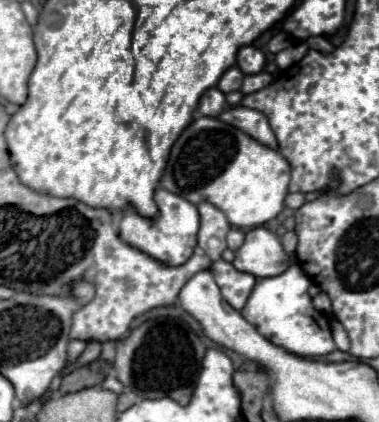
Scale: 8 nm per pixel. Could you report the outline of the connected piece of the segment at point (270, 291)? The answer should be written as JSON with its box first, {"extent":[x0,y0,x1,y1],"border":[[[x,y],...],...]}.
{"extent":[242,264,336,356],"border":[[[298,264],[290,266],[280,276],[258,280],[246,306],[242,308],[242,316],[272,344],[298,354],[298,356],[326,356],[336,350],[332,334],[330,334],[330,322],[328,318],[318,312],[312,304],[312,298],[308,294],[310,278],[302,272]]]}

